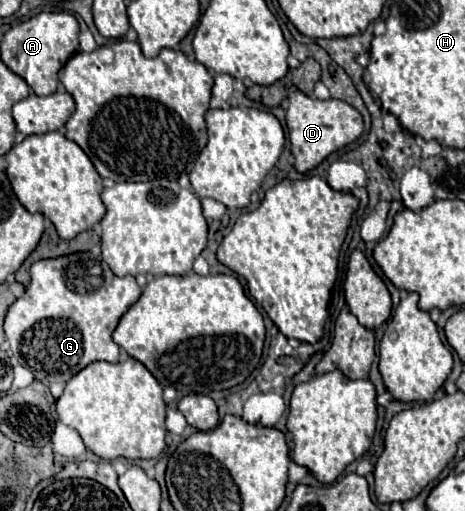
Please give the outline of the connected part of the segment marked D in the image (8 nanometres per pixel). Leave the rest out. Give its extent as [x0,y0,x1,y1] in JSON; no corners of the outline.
[286,86,364,172]

